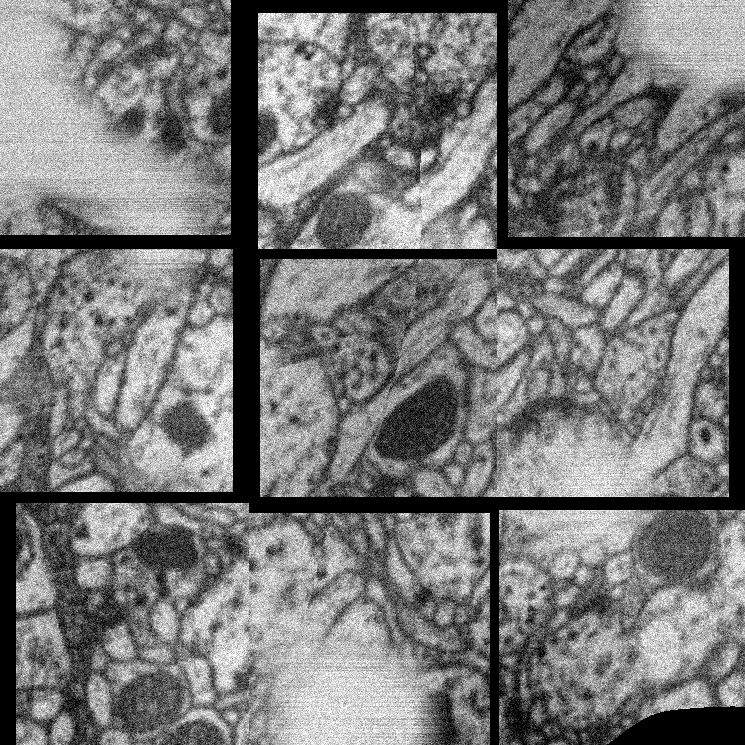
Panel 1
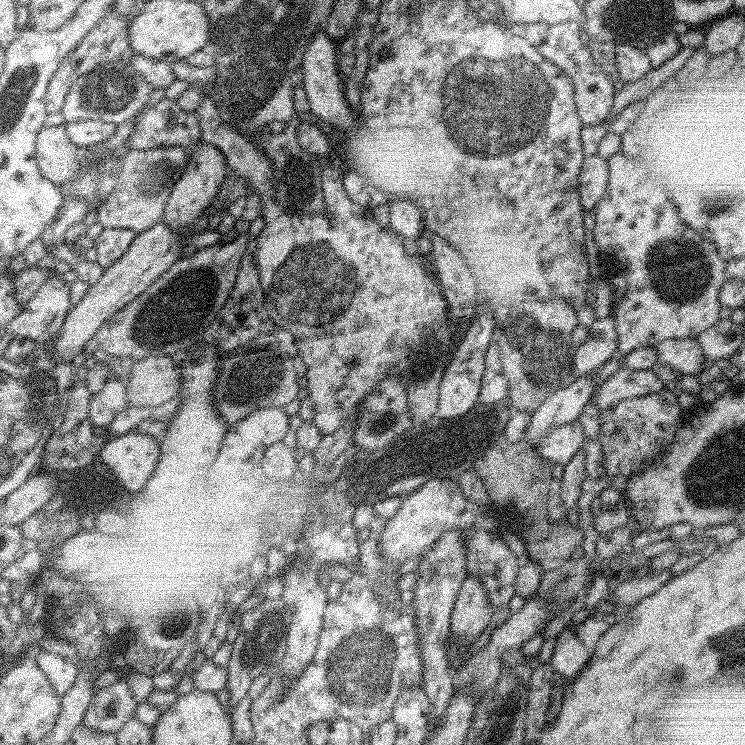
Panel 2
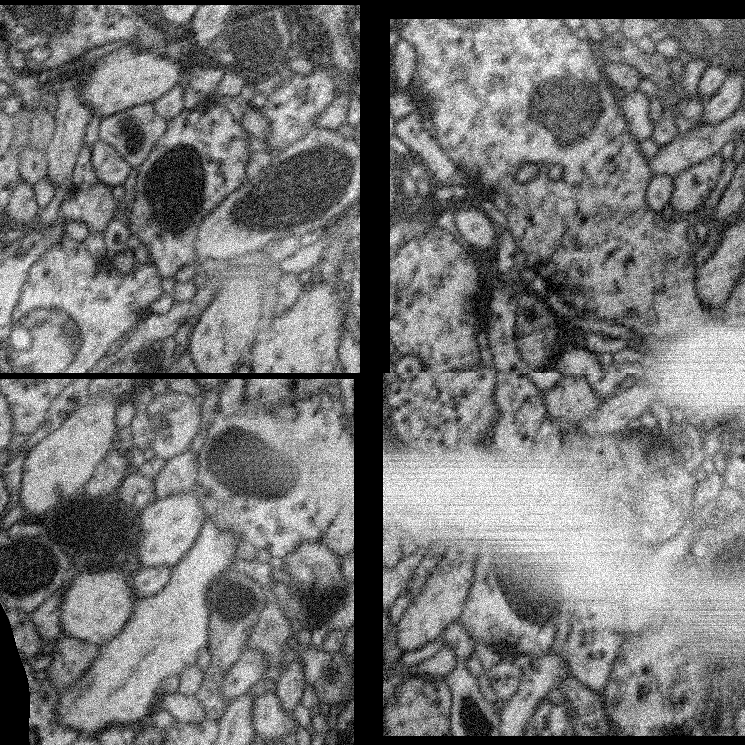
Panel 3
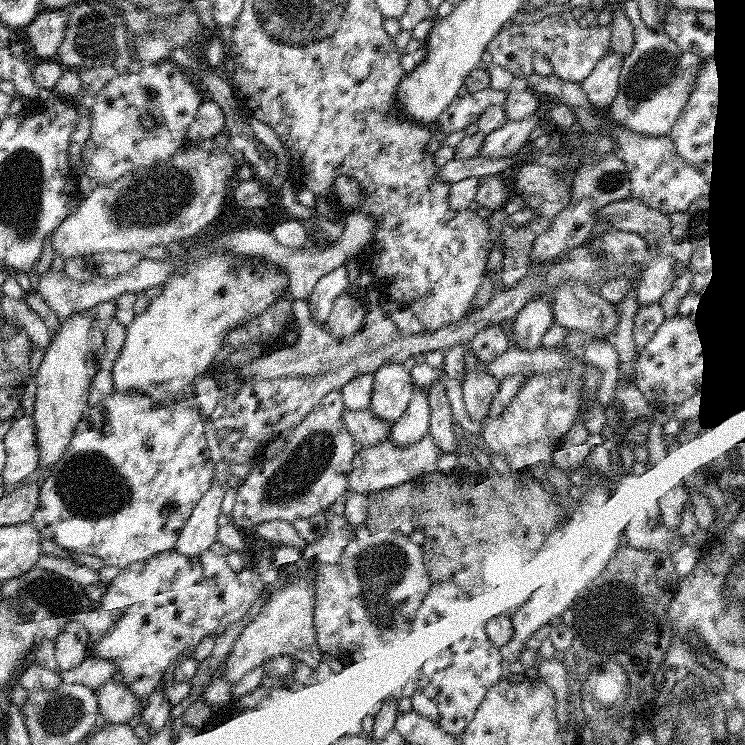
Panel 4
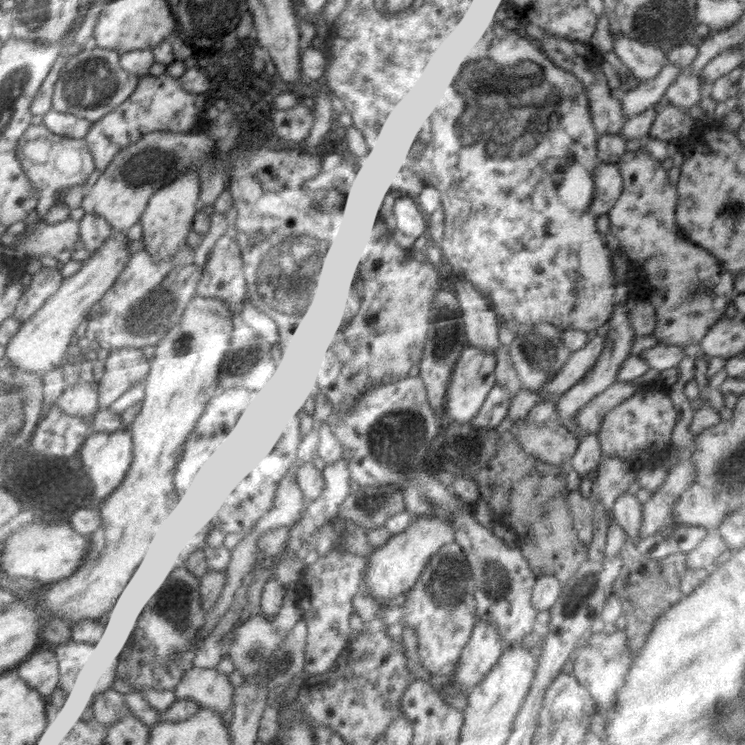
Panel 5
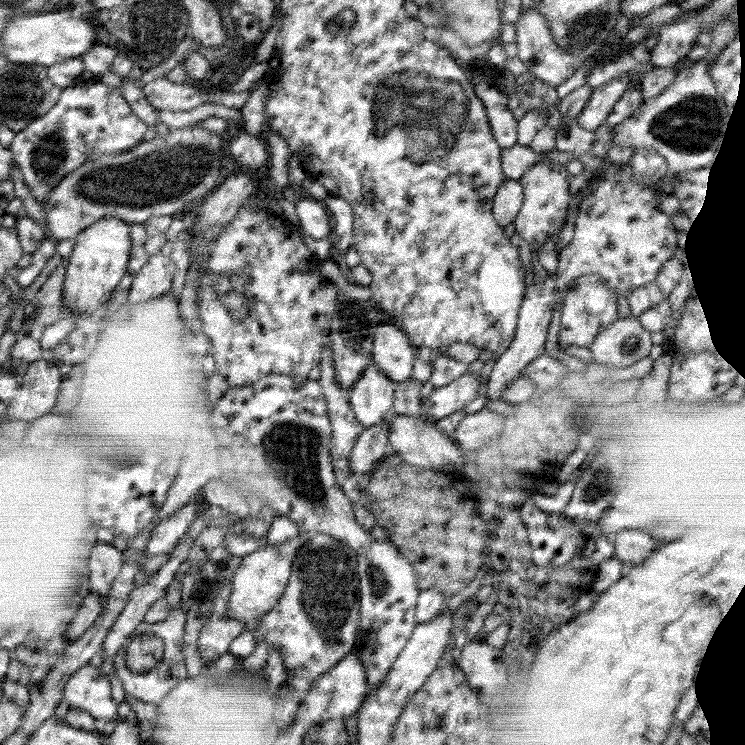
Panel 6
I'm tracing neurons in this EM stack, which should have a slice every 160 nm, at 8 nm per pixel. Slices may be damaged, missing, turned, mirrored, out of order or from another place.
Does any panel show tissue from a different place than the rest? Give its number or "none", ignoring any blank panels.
none

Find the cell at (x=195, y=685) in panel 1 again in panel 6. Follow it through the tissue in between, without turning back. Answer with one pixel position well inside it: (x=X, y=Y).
(x=88, y=689)

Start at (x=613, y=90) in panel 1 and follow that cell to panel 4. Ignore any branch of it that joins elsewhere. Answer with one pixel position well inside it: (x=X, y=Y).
(x=506, y=142)

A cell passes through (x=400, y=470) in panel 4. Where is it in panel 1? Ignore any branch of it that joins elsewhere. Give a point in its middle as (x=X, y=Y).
(x=489, y=392)

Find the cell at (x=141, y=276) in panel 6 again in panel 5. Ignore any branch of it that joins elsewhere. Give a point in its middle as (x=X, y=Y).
(x=224, y=279)

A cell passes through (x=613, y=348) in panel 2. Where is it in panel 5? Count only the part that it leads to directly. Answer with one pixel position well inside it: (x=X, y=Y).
(x=581, y=361)

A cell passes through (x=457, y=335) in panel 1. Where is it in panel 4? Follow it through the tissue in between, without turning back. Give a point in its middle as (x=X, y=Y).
(x=368, y=430)

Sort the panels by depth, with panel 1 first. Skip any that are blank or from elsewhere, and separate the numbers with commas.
1, 4, 3, 6, 5, 2

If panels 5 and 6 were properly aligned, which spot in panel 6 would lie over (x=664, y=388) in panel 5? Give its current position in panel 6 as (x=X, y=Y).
(x=571, y=406)

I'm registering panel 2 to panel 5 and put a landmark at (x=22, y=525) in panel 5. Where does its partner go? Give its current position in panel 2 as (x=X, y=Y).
(x=29, y=529)

